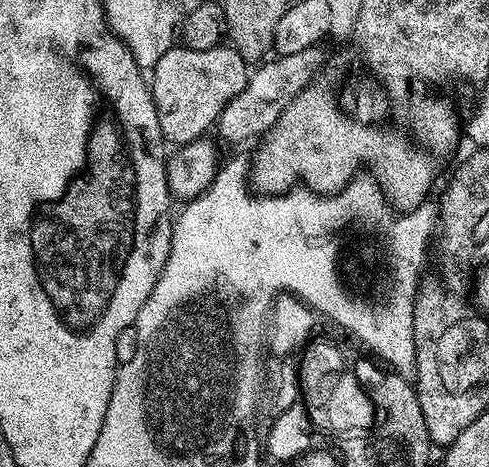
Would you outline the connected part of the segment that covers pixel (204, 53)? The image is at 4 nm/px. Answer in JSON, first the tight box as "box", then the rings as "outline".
{"box":[149,46,249,146],"outline":[[[172,46],[157,62],[149,80],[151,97],[157,110],[157,122],[161,122],[161,134],[168,145],[182,146],[202,140],[207,131],[216,127],[219,115],[234,96],[241,94],[247,85],[249,64],[230,46],[218,46],[209,50],[193,50],[184,46]]]}

